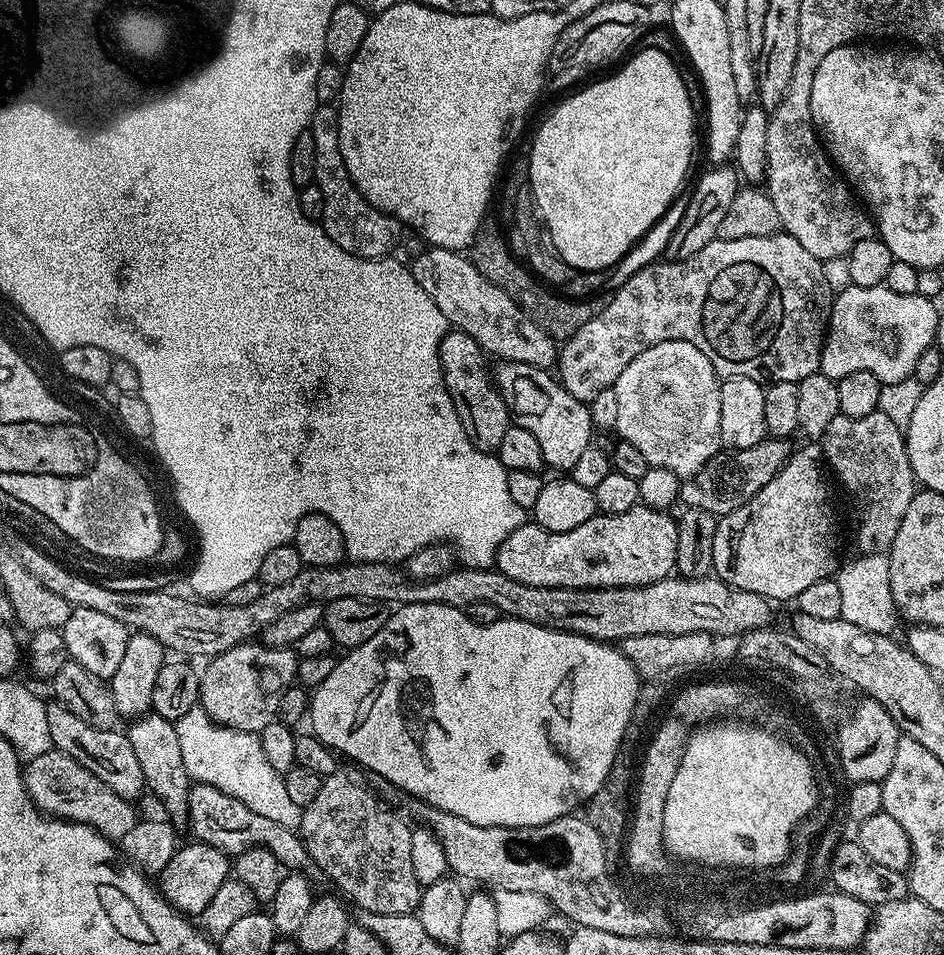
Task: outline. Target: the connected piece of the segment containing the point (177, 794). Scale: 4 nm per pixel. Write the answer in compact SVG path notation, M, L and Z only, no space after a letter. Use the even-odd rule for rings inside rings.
M154 711L135 717L132 724L126 728L126 735L130 746L134 746L134 754L138 763L142 765L142 774L147 791L153 792L160 799L160 804L165 808L167 819L177 826L188 823L188 790L190 777L186 765L182 762L182 749L178 743L178 730L175 723L162 718Z

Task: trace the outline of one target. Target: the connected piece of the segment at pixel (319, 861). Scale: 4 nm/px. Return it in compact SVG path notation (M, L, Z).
M337 766L334 770L334 774L323 777L320 785L318 786L318 795L314 797L314 802L310 802L300 814L300 823L298 825L298 835L301 840L304 841L304 849L308 851L309 861L313 865L317 864L338 887L341 888L343 895L347 897L349 901L353 900L357 904L357 909L373 912L374 914L412 914L415 913L416 908L420 904L420 893L422 886L418 882L418 878L414 874L414 861L410 858L410 834L412 833L413 825L407 824L402 817L396 813L393 805L383 801L372 790L371 783L366 779L365 773L361 771L359 767L348 766L352 768L344 768L344 766Z

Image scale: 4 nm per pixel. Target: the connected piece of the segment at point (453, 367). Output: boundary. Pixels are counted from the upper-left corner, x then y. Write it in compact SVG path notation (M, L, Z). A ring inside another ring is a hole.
M457 330L444 333L440 343L440 369L446 390L454 402L455 416L460 420L460 430L466 434L471 447L495 453L510 426L510 413L490 375L488 361L489 357L470 334Z

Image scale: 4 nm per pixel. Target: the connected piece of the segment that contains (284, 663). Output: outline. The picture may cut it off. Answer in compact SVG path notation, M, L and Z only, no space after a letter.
M245 642L243 644L235 644L230 650L226 650L222 654L211 657L207 661L208 664L205 668L202 668L200 672L200 702L199 707L206 710L206 714L216 724L221 724L223 728L234 728L236 730L242 730L243 732L255 732L259 733L266 726L270 726L272 720L277 719L278 712L278 701L281 700L282 694L286 689L293 687L294 681L296 680L296 662L297 655L292 648L271 648L270 645L263 642Z

